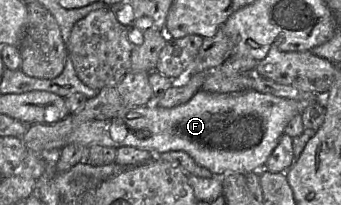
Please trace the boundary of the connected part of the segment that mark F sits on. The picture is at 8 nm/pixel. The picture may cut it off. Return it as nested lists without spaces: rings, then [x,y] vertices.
[[[199,90],[187,103],[174,108],[163,108],[153,102],[147,106],[120,111],[116,117],[111,119],[85,122],[68,136],[68,144],[80,144],[89,148],[91,146],[114,149],[134,147],[147,150],[151,155],[171,151],[184,152],[219,179],[230,174],[246,175],[264,169],[288,123],[296,115],[301,115],[312,103],[317,102],[291,100],[255,90],[228,94]]]

